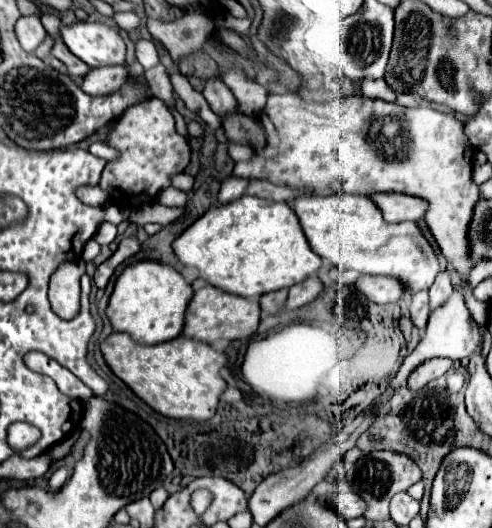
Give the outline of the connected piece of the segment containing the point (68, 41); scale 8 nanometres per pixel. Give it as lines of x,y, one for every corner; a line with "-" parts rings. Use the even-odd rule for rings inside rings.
75,22
61,28
65,46
91,68
125,66
125,40
119,30
103,22

